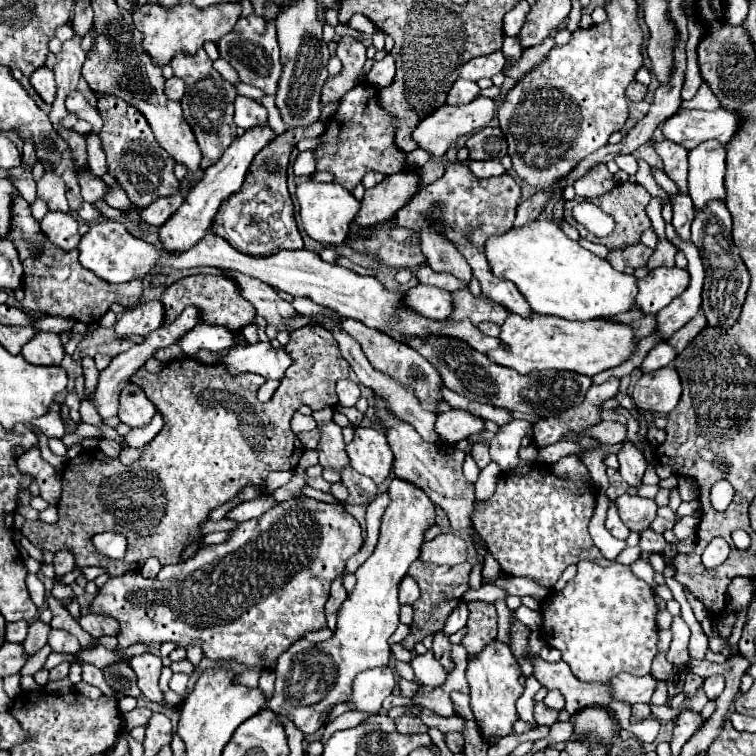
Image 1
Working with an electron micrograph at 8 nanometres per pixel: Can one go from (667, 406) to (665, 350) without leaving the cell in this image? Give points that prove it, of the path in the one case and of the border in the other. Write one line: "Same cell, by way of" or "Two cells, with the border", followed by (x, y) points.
Two cells, with the border (643, 374), (648, 374), (667, 366), (673, 366)

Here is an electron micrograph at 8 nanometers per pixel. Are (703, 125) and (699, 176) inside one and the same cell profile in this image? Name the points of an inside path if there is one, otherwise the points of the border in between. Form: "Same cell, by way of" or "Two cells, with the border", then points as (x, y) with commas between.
Two cells, with the border (690, 150), (700, 145), (700, 143), (712, 139), (717, 139), (720, 143), (722, 143), (722, 145), (725, 146)

